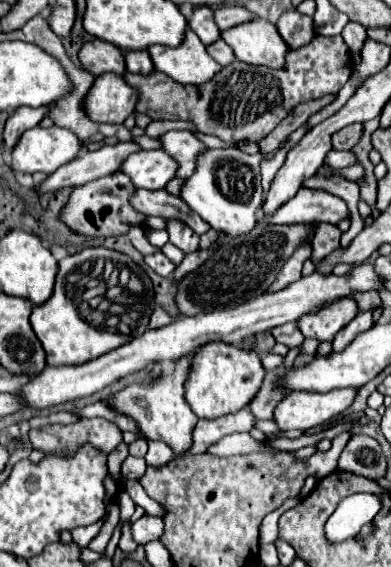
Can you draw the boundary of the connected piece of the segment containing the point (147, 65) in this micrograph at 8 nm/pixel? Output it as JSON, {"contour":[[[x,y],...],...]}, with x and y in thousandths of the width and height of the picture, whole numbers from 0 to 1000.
{"contour":[[[322,90],[317,104],[322,104],[322,125],[332,129],[379,132],[394,122],[379,90]]]}

